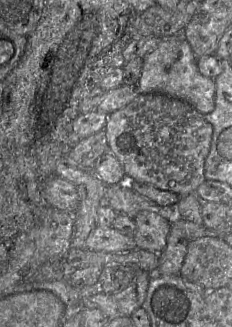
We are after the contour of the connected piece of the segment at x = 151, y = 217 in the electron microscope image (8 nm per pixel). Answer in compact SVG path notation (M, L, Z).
M142 211L134 217L136 229L133 234L137 248L159 254L167 244L171 223L161 215Z

